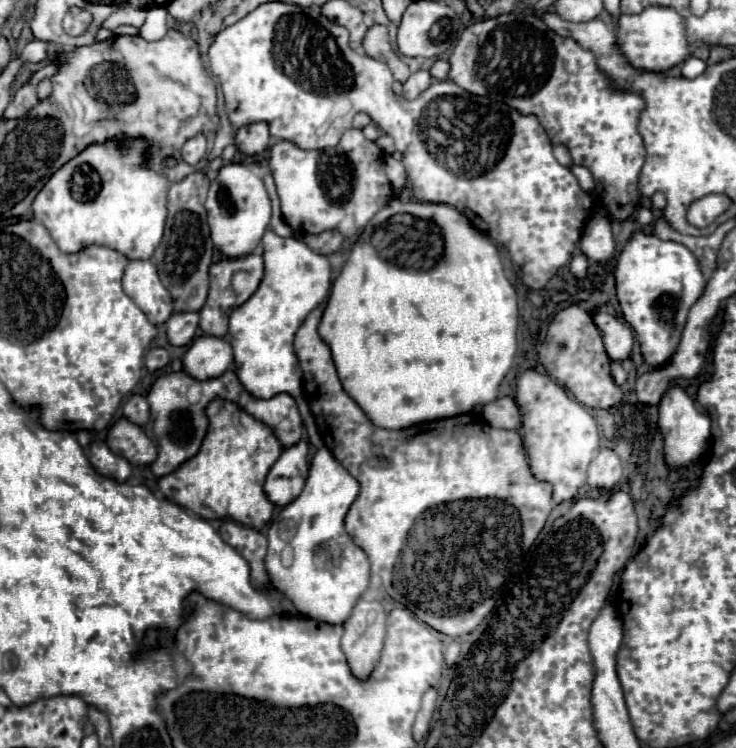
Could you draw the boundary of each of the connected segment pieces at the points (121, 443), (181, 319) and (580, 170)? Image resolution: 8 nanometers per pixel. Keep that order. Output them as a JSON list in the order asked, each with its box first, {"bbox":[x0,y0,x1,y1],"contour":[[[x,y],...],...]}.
[{"bbox":[107,417,157,465],"contour":[[[121,417],[107,433],[107,445],[111,451],[129,459],[131,465],[149,465],[157,457],[157,449],[153,441],[145,435],[139,425],[131,425],[125,417]]]},{"bbox":[167,313,199,347],"contour":[[[175,313],[167,321],[167,339],[175,347],[185,347],[193,341],[197,331],[199,315],[197,313]]]},{"bbox":[571,167,595,193],"contour":[[[571,167],[571,171],[575,173],[575,177],[577,177],[577,181],[585,193],[591,193],[595,189],[595,181],[593,181],[587,167]]]}]

